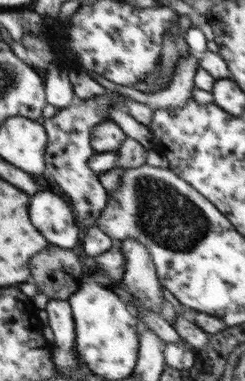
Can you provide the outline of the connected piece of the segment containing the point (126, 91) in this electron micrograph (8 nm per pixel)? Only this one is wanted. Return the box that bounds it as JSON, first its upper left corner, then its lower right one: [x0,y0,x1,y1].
[88,52,199,110]

